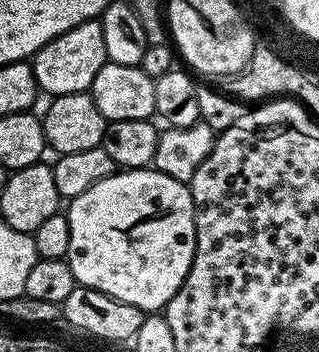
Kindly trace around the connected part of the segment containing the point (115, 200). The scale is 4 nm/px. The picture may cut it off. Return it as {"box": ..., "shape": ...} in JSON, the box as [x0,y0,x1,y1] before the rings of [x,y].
{"box":[67,169,196,313],"shape":[[[120,169],[90,185],[86,193],[71,200],[67,207],[70,225],[67,260],[79,286],[98,289],[146,313],[159,312],[178,293],[196,252],[196,214],[192,192],[185,184],[155,169]]]}

